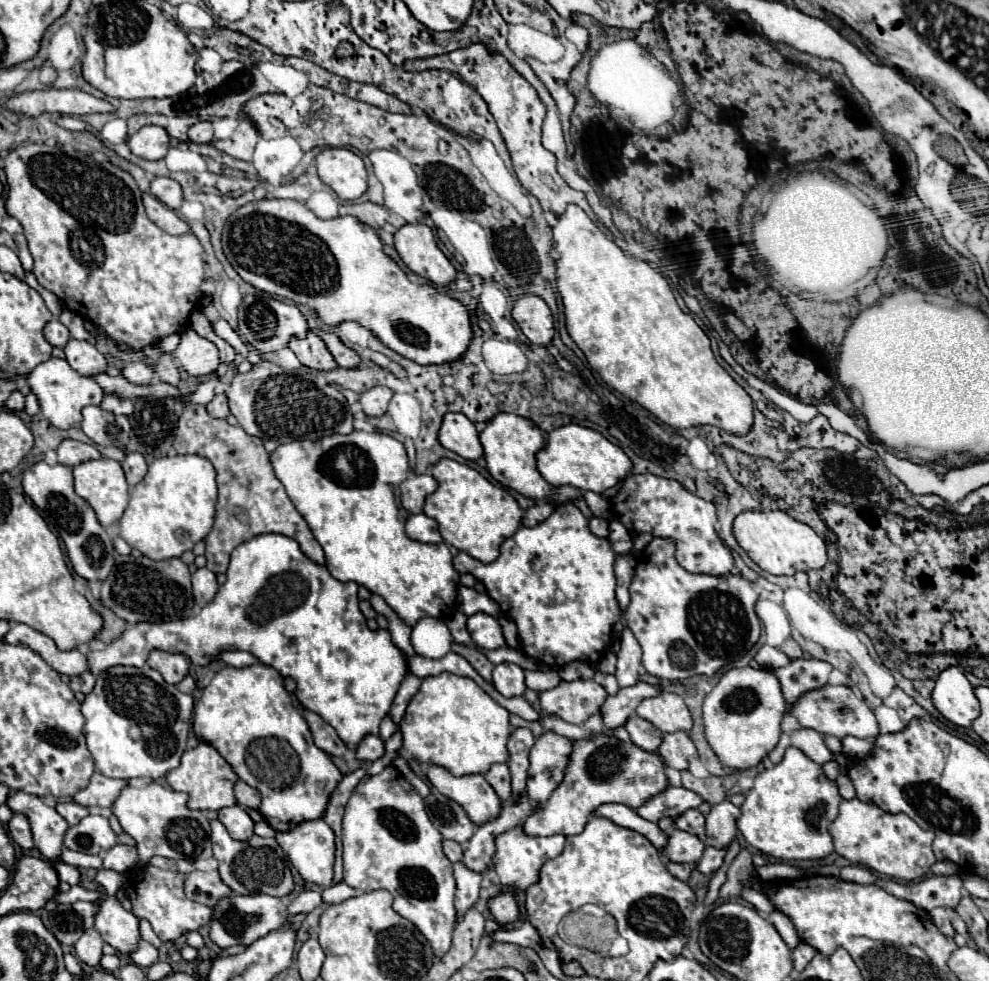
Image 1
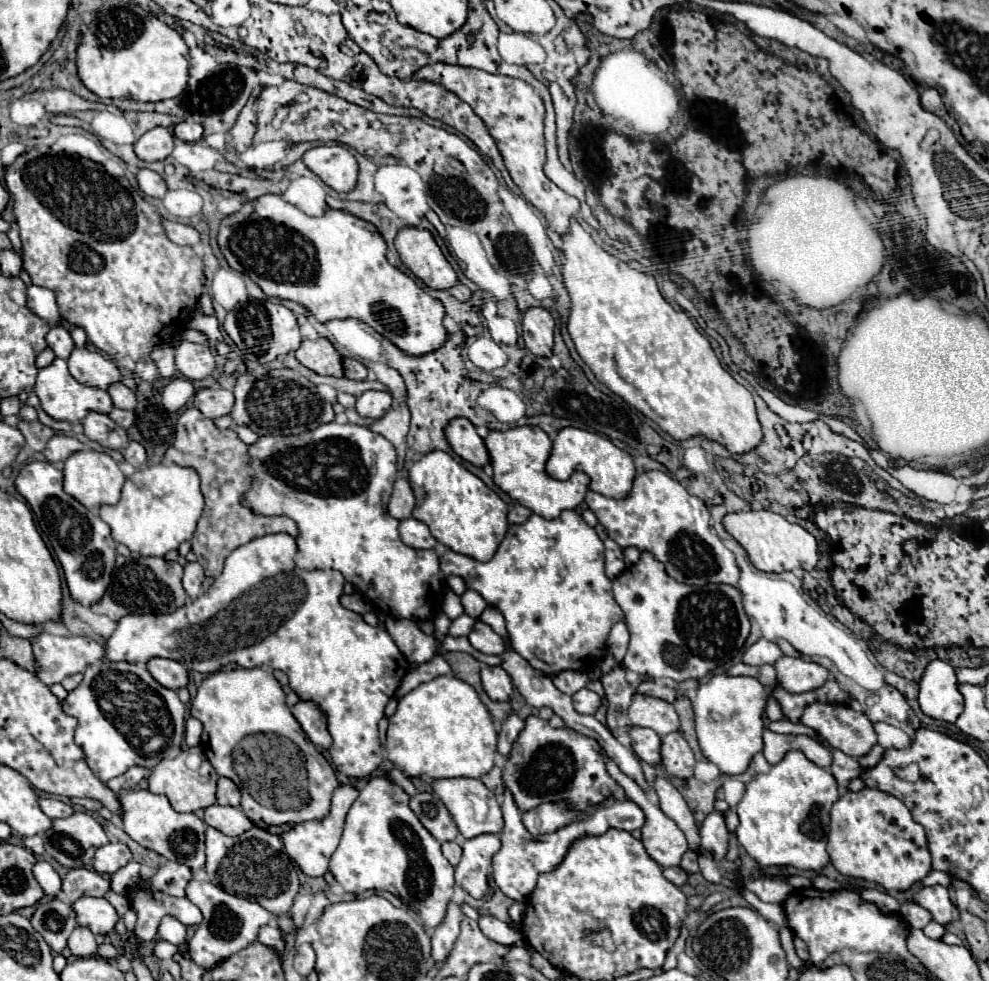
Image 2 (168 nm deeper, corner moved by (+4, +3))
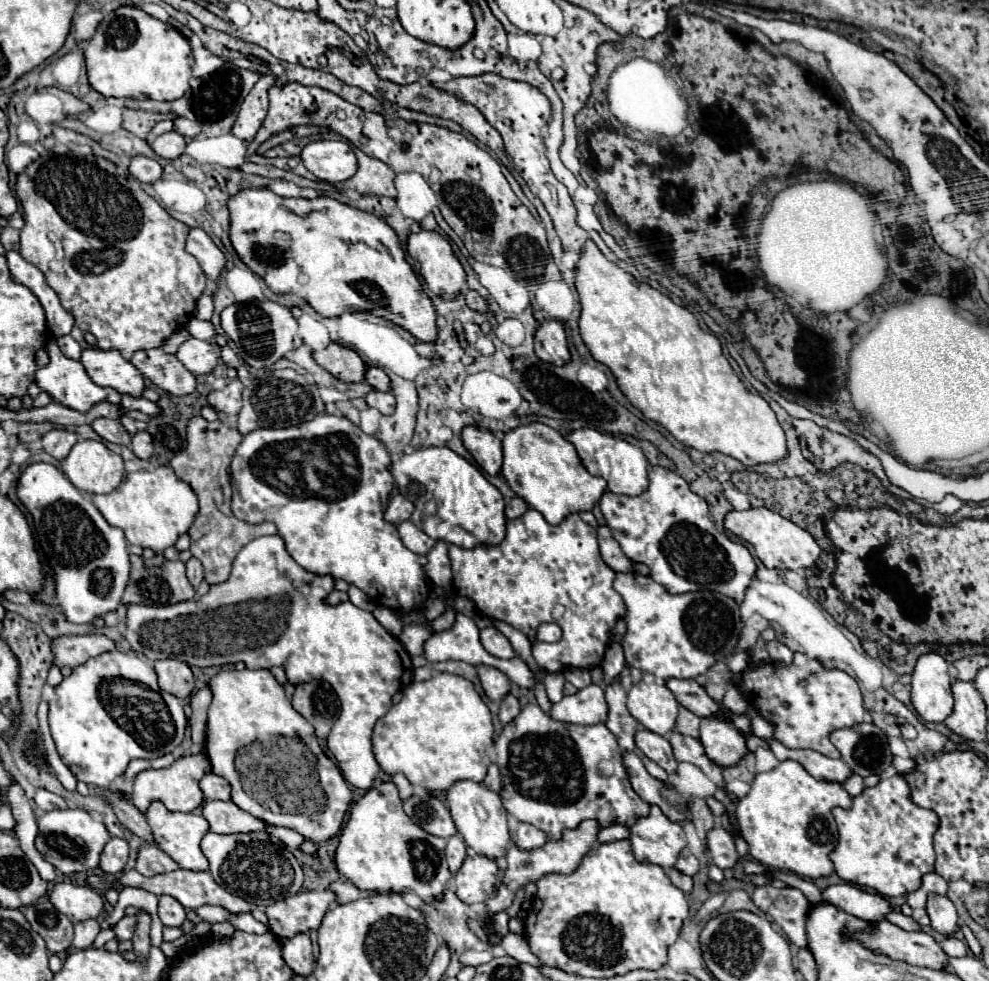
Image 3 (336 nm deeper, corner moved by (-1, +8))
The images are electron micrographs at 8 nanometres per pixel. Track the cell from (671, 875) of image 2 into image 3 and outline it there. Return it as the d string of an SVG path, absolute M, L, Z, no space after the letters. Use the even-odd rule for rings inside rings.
M671 869L671 871L669 871L669 879L671 879L671 883L673 883L677 889L681 889L685 895L691 893L691 889L693 889L693 881L691 881L687 875L679 873L677 869Z

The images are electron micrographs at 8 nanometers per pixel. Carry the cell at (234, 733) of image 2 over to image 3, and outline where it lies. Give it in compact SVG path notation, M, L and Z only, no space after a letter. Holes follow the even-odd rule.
M225 669L209 681L213 701L208 709L207 757L215 775L221 775L231 785L231 801L253 817L279 827L289 827L307 841L321 845L339 835L345 813L351 805L351 789L345 783L339 767L323 753L315 731L285 697L283 687L267 669Z

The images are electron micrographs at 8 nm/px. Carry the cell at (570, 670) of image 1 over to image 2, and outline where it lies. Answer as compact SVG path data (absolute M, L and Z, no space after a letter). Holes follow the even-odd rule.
M564 670L562 674L556 674L552 676L552 682L554 686L564 692L564 694L576 694L578 690L582 690L588 682L590 682L590 676L586 672L576 672L576 670Z

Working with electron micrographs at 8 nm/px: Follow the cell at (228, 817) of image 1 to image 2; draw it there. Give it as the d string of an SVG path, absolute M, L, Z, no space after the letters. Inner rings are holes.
M208 806L206 808L206 816L204 822L208 826L218 828L220 832L228 834L228 836L240 836L246 830L250 830L254 824L250 822L250 818L246 818L246 814L242 814L240 808L234 806Z

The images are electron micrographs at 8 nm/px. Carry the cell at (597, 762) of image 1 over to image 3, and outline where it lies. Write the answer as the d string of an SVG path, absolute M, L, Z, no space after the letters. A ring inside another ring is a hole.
M519 823L519 829L515 833L515 845L517 845L517 849L531 851L531 849L543 847L543 843L547 843L547 837L545 837L543 831L535 829L529 823Z

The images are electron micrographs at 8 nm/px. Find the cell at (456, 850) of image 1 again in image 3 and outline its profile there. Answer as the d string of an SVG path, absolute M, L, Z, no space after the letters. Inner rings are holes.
M459 835L449 837L445 853L447 853L447 863L449 863L451 873L457 873L465 861L465 841Z

